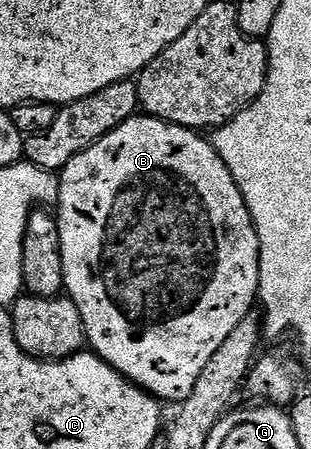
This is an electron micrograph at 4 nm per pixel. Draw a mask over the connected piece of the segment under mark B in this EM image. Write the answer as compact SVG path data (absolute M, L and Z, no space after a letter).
M148 116L128 118L123 124L119 124L119 128L107 132L107 136L103 136L98 142L91 144L91 148L79 152L79 156L75 156L75 160L71 160L71 164L67 164L60 170L59 181L57 183L55 217L57 219L57 227L59 228L59 244L63 252L64 293L73 301L75 308L79 308L79 316L83 316L85 337L88 345L91 347L92 353L98 354L106 364L118 370L128 382L135 383L139 389L146 390L148 394L153 395L154 398L160 400L162 403L185 403L187 396L191 396L191 388L195 388L195 380L199 380L204 366L211 361L211 356L215 356L215 351L223 345L223 340L227 340L227 336L231 336L231 332L235 332L235 328L239 328L239 324L243 324L243 320L254 309L261 289L261 285L259 284L259 236L257 235L256 228L253 227L251 212L247 208L243 192L239 192L239 188L233 179L233 173L231 173L227 168L227 164L219 156L219 152L214 148L212 141L208 137L202 136L196 130L190 130L187 126L177 126L174 122L164 122L161 118L150 118Z

